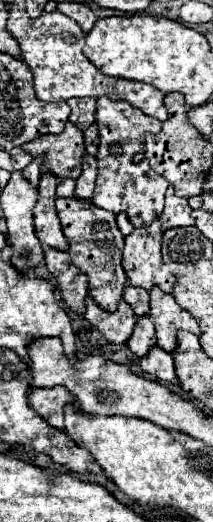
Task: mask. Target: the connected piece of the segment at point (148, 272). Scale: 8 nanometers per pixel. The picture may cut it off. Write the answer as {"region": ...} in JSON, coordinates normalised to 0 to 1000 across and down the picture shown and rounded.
{"region":[[[742,416],[695,435],[629,439],[610,450],[582,454],[592,469],[573,481],[573,511],[610,546],[676,554],[742,546],[761,557],[808,561],[817,531],[789,515],[761,515],[770,504],[751,489],[751,458],[761,439]]]}

